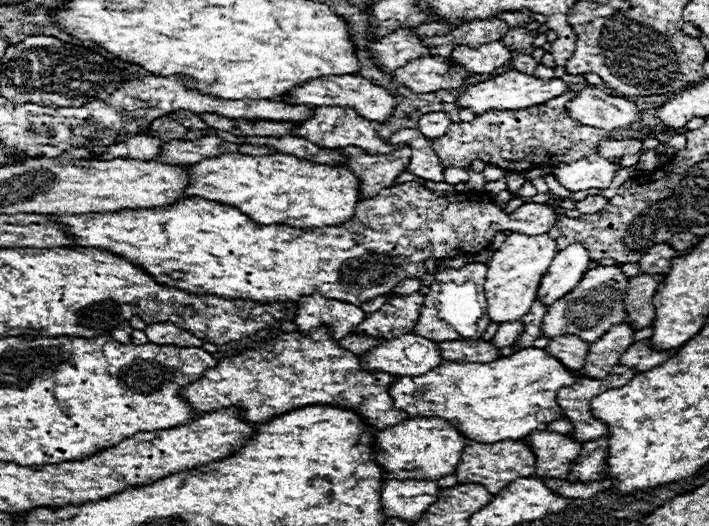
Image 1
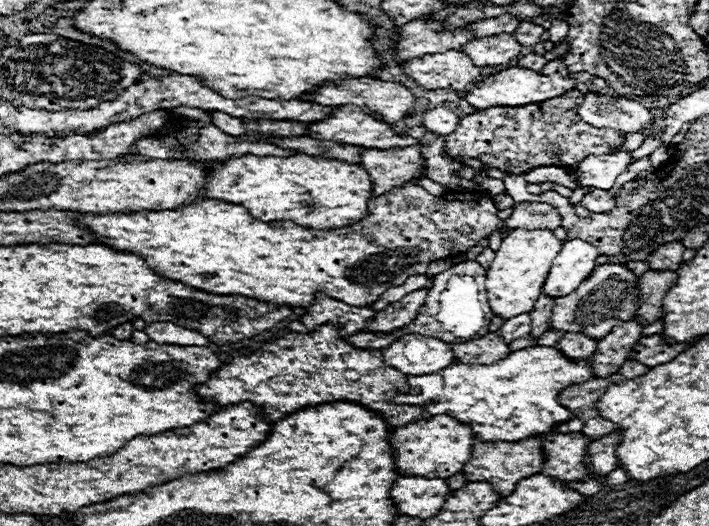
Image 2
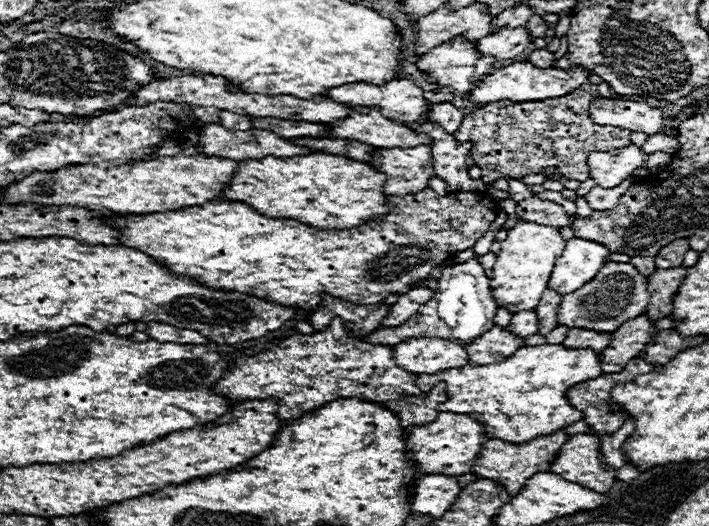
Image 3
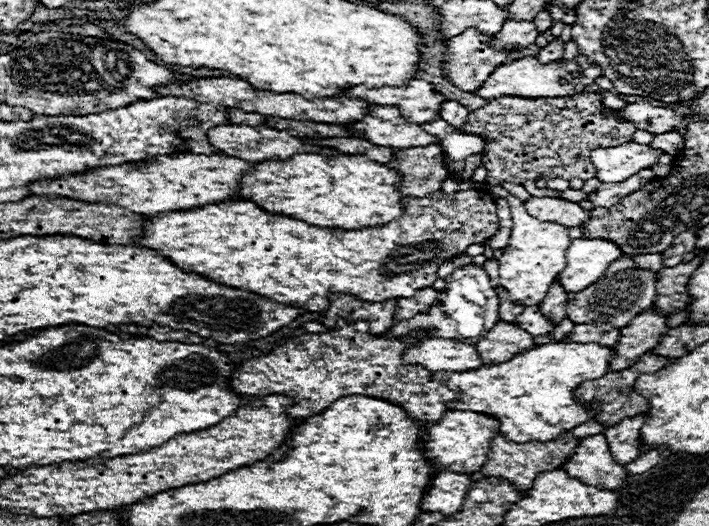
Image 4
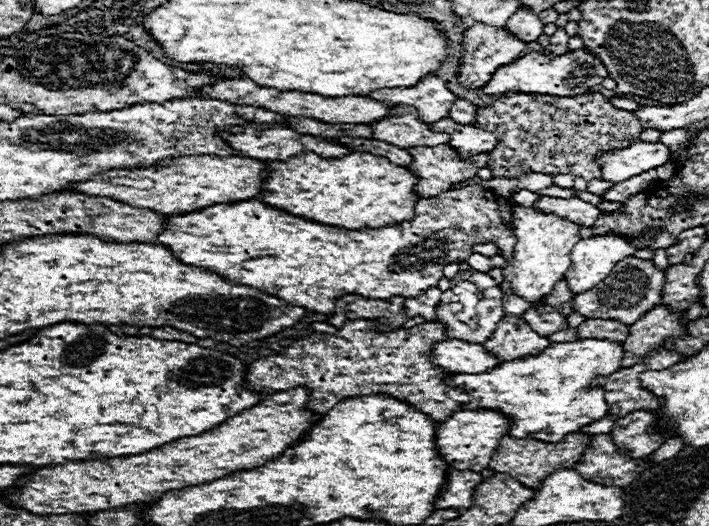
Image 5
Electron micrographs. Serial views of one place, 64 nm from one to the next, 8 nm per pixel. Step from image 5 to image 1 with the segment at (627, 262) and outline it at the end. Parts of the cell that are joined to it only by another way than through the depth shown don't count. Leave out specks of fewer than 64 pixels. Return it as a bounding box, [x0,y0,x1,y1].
[542,266,628,342]

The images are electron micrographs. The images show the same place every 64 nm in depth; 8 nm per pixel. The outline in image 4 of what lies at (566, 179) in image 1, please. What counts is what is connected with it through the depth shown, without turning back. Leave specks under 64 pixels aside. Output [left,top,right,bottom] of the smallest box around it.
[590,142,660,184]

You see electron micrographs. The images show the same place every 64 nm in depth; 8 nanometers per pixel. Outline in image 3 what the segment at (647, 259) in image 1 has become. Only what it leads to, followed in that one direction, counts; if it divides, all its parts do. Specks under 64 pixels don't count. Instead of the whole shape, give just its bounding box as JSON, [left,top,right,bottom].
[656,238,688,268]

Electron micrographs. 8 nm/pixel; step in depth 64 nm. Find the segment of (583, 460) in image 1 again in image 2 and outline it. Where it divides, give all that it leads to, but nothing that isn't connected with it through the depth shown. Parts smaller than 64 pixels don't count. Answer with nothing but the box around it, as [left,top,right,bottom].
[586,432,620,476]

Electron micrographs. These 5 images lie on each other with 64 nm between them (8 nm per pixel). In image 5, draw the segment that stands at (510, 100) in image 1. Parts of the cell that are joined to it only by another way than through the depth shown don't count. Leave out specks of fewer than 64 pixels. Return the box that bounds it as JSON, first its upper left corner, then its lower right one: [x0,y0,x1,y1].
[484,48,608,96]

